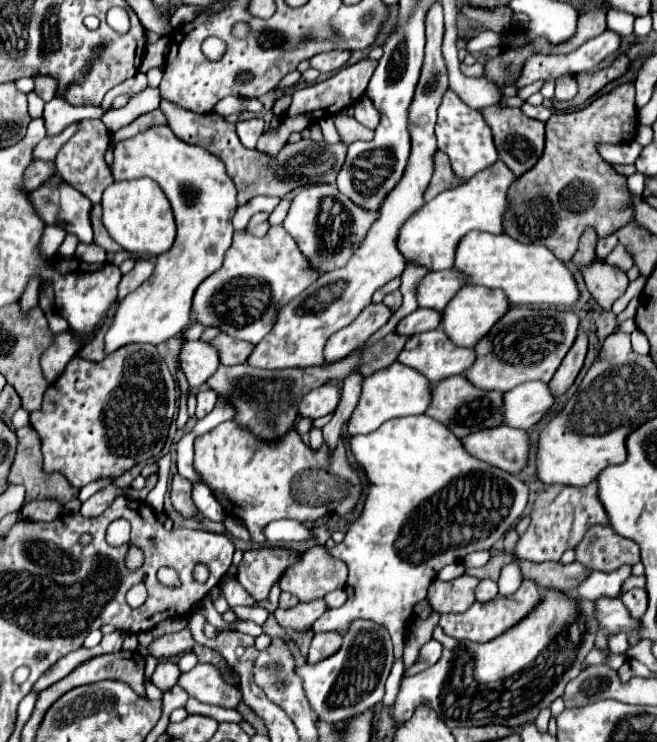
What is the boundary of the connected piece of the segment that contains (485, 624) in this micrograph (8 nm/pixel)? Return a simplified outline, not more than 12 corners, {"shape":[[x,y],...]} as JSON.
{"shape":[[533,581],[509,597],[441,614],[453,639],[493,641],[541,603]]}

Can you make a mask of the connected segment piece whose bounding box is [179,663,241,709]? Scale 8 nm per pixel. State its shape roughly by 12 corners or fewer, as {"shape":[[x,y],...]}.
{"shape":[[199,663],[179,685],[201,703],[235,709],[241,691]]}

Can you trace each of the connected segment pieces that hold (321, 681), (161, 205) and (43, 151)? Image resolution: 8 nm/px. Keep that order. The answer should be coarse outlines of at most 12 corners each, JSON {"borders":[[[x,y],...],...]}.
{"borders":[[[353,621],[337,655],[295,667],[319,721],[375,707],[393,665],[389,633]],[[153,179],[115,181],[103,225],[127,251],[165,253],[171,205]],[[69,125],[57,141],[45,137],[33,149],[33,159],[53,161],[61,145],[77,131]]]}

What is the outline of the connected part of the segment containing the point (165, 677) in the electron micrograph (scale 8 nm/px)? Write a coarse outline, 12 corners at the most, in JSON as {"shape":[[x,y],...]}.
{"shape":[[161,659],[153,673],[153,685],[161,693],[175,685],[177,663]]}

